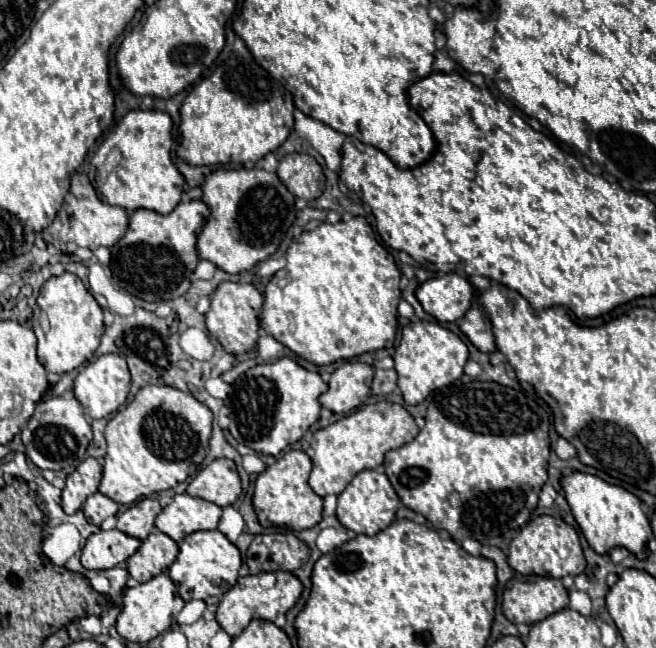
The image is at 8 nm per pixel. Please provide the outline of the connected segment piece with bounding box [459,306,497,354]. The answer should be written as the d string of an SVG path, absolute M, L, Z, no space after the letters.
M471 308L463 320L461 320L461 330L463 334L471 340L471 344L481 350L481 352L495 352L495 338L493 338L493 326L489 322L489 316L481 308Z

